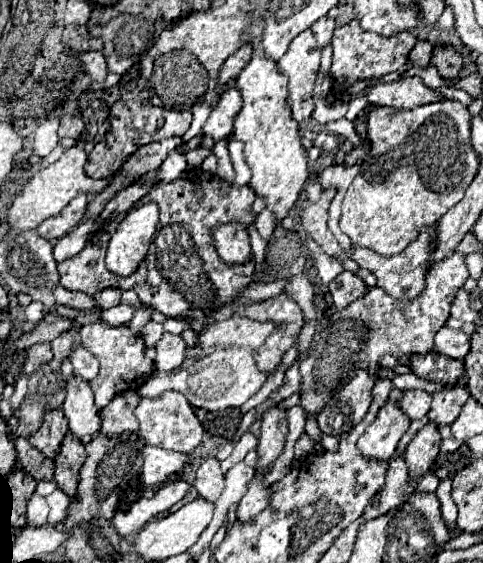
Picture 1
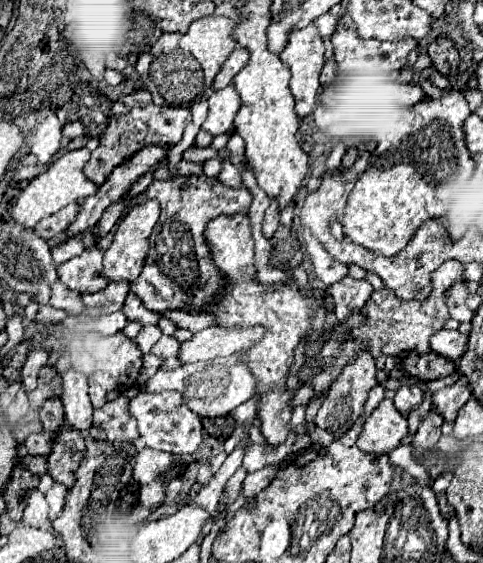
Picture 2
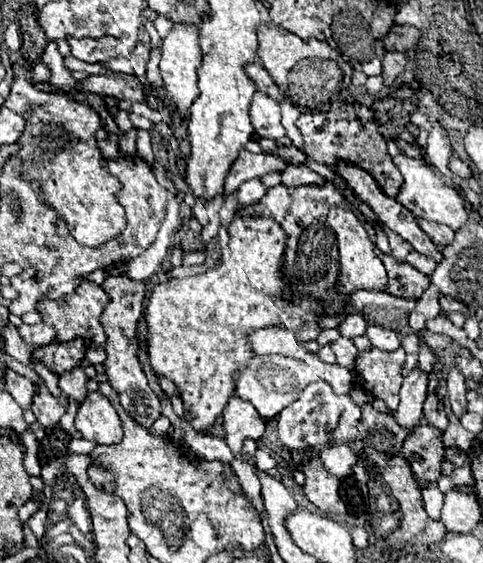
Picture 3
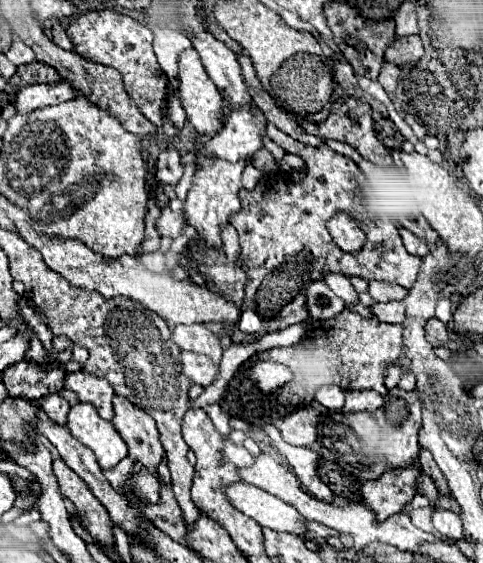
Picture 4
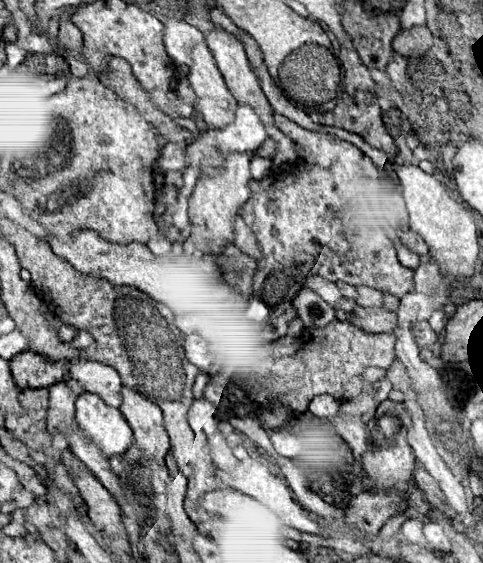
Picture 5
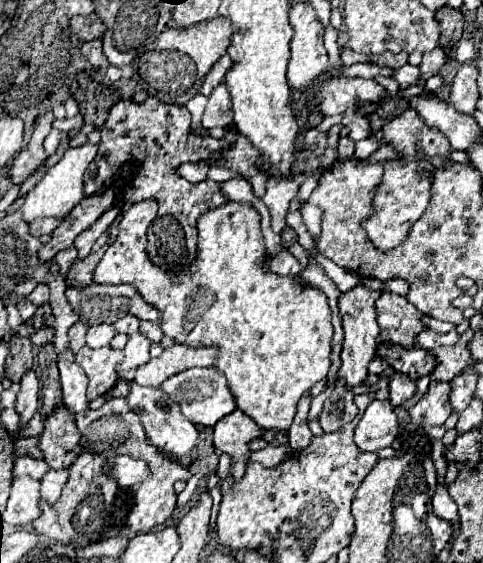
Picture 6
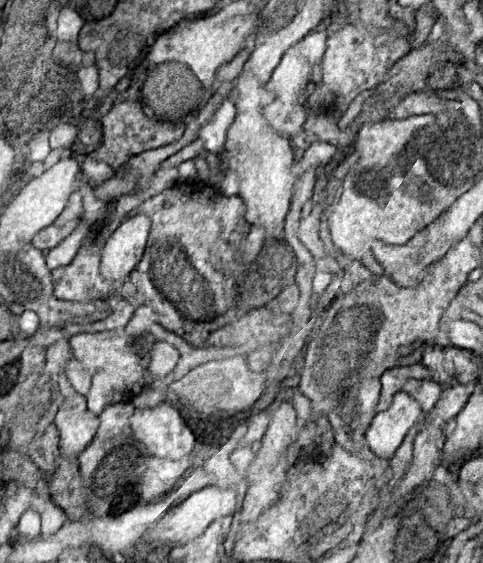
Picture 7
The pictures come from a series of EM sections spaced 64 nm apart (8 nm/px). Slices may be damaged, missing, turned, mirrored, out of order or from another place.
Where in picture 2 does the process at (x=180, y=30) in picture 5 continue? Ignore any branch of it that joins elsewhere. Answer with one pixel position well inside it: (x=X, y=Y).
(x=327, y=25)

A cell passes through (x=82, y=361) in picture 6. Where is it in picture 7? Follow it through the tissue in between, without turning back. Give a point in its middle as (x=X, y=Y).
(x=114, y=358)

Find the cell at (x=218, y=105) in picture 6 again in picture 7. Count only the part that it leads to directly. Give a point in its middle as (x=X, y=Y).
(x=214, y=135)

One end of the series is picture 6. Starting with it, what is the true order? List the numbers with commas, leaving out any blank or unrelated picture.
6, 3, 2, 1, 7, 4, 5

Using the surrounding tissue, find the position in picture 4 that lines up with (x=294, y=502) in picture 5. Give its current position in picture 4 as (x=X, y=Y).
(x=301, y=491)

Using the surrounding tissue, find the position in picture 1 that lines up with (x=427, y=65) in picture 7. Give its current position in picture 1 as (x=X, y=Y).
(x=434, y=55)

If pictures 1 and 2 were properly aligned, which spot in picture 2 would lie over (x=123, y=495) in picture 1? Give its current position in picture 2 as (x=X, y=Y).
(x=123, y=495)

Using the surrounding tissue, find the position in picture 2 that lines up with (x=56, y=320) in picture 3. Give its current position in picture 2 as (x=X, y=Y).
(x=422, y=328)

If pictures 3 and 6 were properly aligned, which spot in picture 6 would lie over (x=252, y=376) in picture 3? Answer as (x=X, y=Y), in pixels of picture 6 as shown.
(x=226, y=384)

